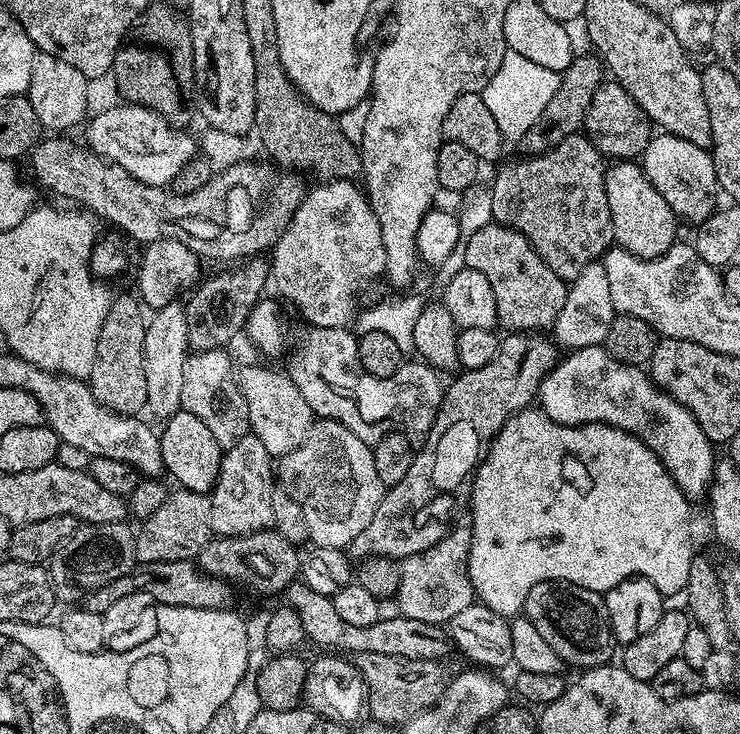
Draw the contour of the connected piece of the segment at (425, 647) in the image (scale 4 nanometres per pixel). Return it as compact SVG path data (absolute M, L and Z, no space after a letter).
M303 582L290 585L284 591L284 598L289 607L294 609L304 627L304 635L309 641L321 640L329 644L331 651L336 654L355 654L369 652L370 654L390 654L398 658L418 658L419 660L443 661L444 655L453 651L454 645L448 638L447 631L439 624L415 621L399 614L385 615L370 626L350 626L334 610L331 595L310 590Z

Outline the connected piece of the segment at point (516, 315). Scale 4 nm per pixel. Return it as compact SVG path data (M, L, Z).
M495 222L484 226L467 243L465 262L467 267L478 270L486 282L490 282L501 329L508 328L504 330L512 334L532 334L555 325L566 302L568 284L542 262L532 243L518 230Z

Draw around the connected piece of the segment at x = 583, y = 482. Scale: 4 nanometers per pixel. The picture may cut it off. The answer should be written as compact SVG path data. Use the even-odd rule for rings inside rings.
M525 410L512 417L503 428L496 434L494 446L487 449L486 455L483 457L482 463L474 473L472 482L472 495L470 497L470 515L473 518L473 540L469 546L468 561L466 565L466 572L468 572L468 580L472 583L472 588L476 591L475 599L488 607L491 612L498 616L505 618L515 618L524 610L524 603L526 602L526 594L538 582L546 582L547 580L562 580L565 584L573 584L574 586L582 586L586 590L594 590L601 594L610 591L614 586L618 586L618 582L622 582L631 576L644 576L650 582L654 582L654 586L658 586L658 590L665 598L672 598L675 592L683 593L688 587L688 579L690 578L690 562L694 555L692 549L692 516L688 513L688 504L690 504L689 497L682 494L682 490L674 482L674 478L670 478L670 474L662 466L662 462L657 458L652 451L643 444L636 436L632 436L629 432L623 432L617 428L610 427L609 424L585 424L583 426L573 426L570 424L556 424L549 416L539 410Z

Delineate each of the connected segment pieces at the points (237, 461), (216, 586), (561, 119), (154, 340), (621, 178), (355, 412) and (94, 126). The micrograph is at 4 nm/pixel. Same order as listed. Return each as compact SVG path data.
M254 435L238 438L220 457L220 477L210 493L210 526L216 536L241 536L272 528L274 458Z
M190 560L178 562L156 562L139 565L128 575L108 582L106 586L98 587L87 593L82 600L82 606L91 613L103 615L114 602L128 594L144 592L150 594L153 603L164 607L166 605L182 606L194 609L227 609L232 598L233 589L227 581L218 579L208 573L202 573L199 567Z
M577 55L561 75L558 91L554 98L550 98L546 110L542 110L542 118L538 118L538 122L534 122L534 126L530 126L530 130L526 130L526 134L518 141L519 147L524 147L523 151L529 156L540 156L558 146L558 142L577 135L583 129L586 110L590 108L590 98L594 98L594 90L598 90L605 76L606 72L599 56Z
M173 302L155 309L146 323L144 343L144 365L146 366L146 408L153 412L160 422L169 420L175 412L181 411L182 362L190 354L186 338L186 314L184 304Z
M630 160L613 163L605 171L604 181L606 202L610 206L613 241L643 260L653 260L666 254L666 250L670 250L670 246L677 243L678 219L666 199L662 198L658 190L647 180L641 165Z
M311 327L307 331L286 367L287 375L291 376L313 415L321 419L339 420L358 438L373 445L380 439L386 421L383 416L364 416L364 408L360 408L360 396L352 392L360 380L372 380L375 377L365 371L358 358L358 338L354 332L348 332L350 330L347 327Z
M117 103L113 108L102 109L87 121L87 147L110 163L122 166L122 170L138 178L138 182L146 182L146 186L155 188L168 188L186 162L197 155L196 140L191 131L176 127L157 109L146 104Z

